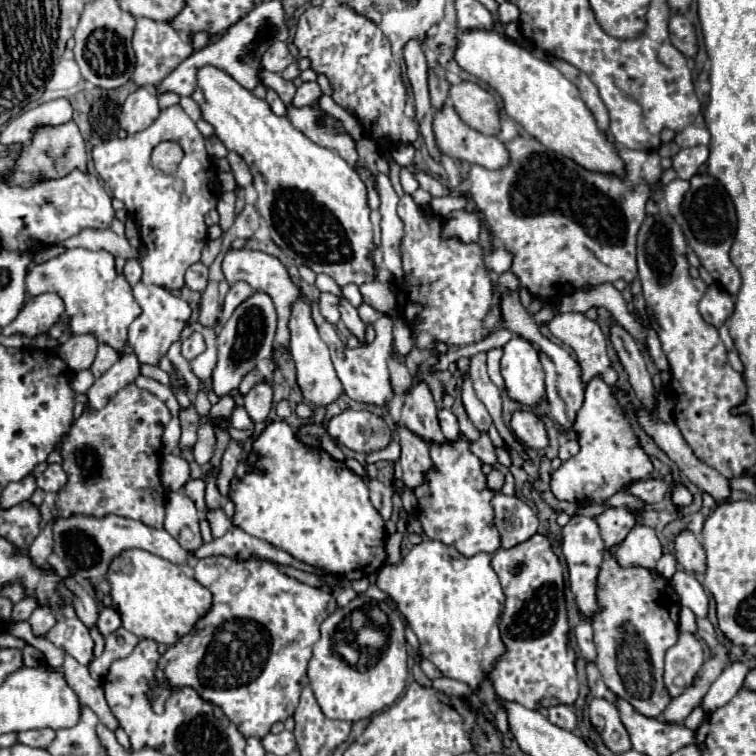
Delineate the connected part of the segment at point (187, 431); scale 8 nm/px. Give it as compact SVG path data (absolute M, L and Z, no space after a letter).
M194 407L180 411L180 423L182 423L182 437L180 437L180 449L190 449L196 443L196 429L200 425L200 417L196 415Z

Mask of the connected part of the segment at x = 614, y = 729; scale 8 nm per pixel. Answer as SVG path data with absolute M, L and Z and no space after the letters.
M594 697L590 701L590 721L610 751L624 753L624 751L632 749L628 733L620 721L618 709L614 703Z

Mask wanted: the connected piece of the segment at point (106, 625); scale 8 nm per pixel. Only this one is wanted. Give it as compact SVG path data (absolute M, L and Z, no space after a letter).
M104 607L104 609L100 611L98 631L100 631L102 635L110 635L110 633L116 631L120 625L122 625L122 621L120 621L120 615L116 613L114 607Z

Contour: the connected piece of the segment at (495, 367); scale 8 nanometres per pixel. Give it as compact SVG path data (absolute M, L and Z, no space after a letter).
M502 349L488 351L488 375L496 387L504 389L504 379L500 375L500 359L502 359Z

